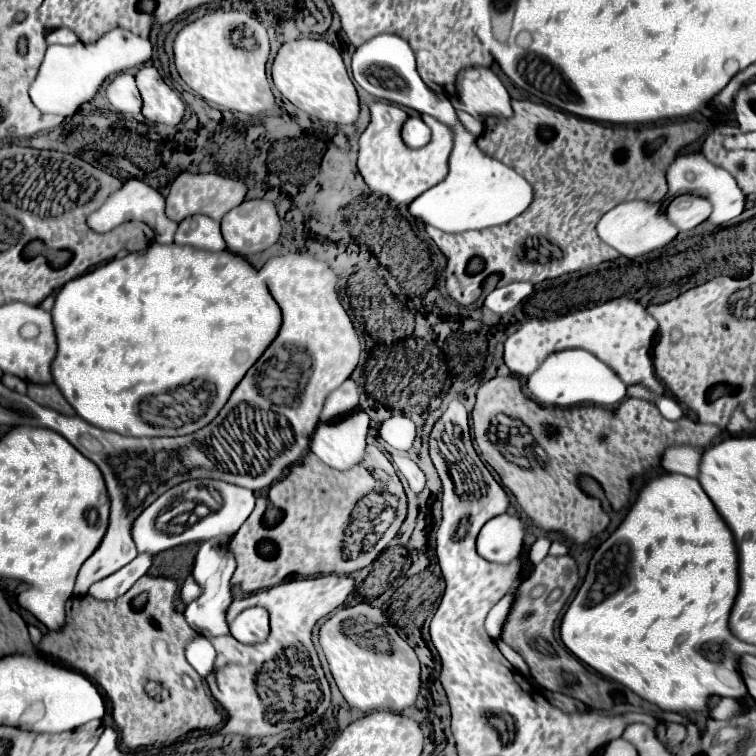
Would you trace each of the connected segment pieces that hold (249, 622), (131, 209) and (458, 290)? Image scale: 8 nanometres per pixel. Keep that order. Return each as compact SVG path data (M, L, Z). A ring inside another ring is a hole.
M248 608L230 624L230 634L242 644L260 644L268 640L268 612L264 608Z
M126 180L122 186L120 186L120 190L116 190L116 192L112 192L108 198L106 198L106 202L96 210L96 212L92 212L92 214L88 214L88 218L86 218L86 224L88 224L88 228L90 230L94 230L94 232L110 232L110 230L114 230L116 226L120 226L120 224L124 224L124 222L132 222L132 220L138 220L138 222L144 222L144 224L148 224L148 226L152 226L152 230L156 232L156 238L158 238L158 242L166 242L166 244L170 244L172 242L172 238L174 238L174 232L176 232L176 224L174 222L168 222L168 218L166 218L166 230L164 230L164 198L162 198L162 194L158 192L158 190L154 190L154 188L150 188L148 184L144 184L144 182L140 182L140 180Z
M514 100L512 106L512 118L484 120L484 132L478 138L478 146L488 156L518 170L518 174L534 186L534 200L528 210L508 224L480 232L448 234L434 226L426 226L428 236L446 256L446 290L462 306L472 306L482 296L482 284L490 274L500 276L498 286L518 280L538 284L568 272L616 260L620 254L596 234L598 220L624 200L662 200L668 190L664 174L676 158L676 152L706 130L704 124L694 120L668 126L610 128L530 100ZM660 134L666 138L664 144L660 144ZM476 256L484 260L484 270L468 274L466 266Z

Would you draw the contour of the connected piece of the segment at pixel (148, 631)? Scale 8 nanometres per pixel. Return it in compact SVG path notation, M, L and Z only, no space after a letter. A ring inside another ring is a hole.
M142 576L126 594L114 600L100 602L100 600L94 600L92 596L72 598L72 606L68 610L68 618L62 630L42 634L42 640L40 640L42 652L66 662L72 670L82 672L104 690L104 694L112 702L112 718L120 734L120 742L130 750L138 746L172 744L180 736L186 736L192 730L216 728L222 722L222 716L214 700L210 698L204 678L192 666L188 666L184 658L184 646L192 636L196 636L196 632L188 626L188 622L184 620L180 612L174 612L176 592L178 592L178 586L172 580ZM140 592L148 592L148 600L142 608L134 608L134 600ZM184 674L188 674L194 680L196 684L194 690L184 686L184 680L182 680Z

